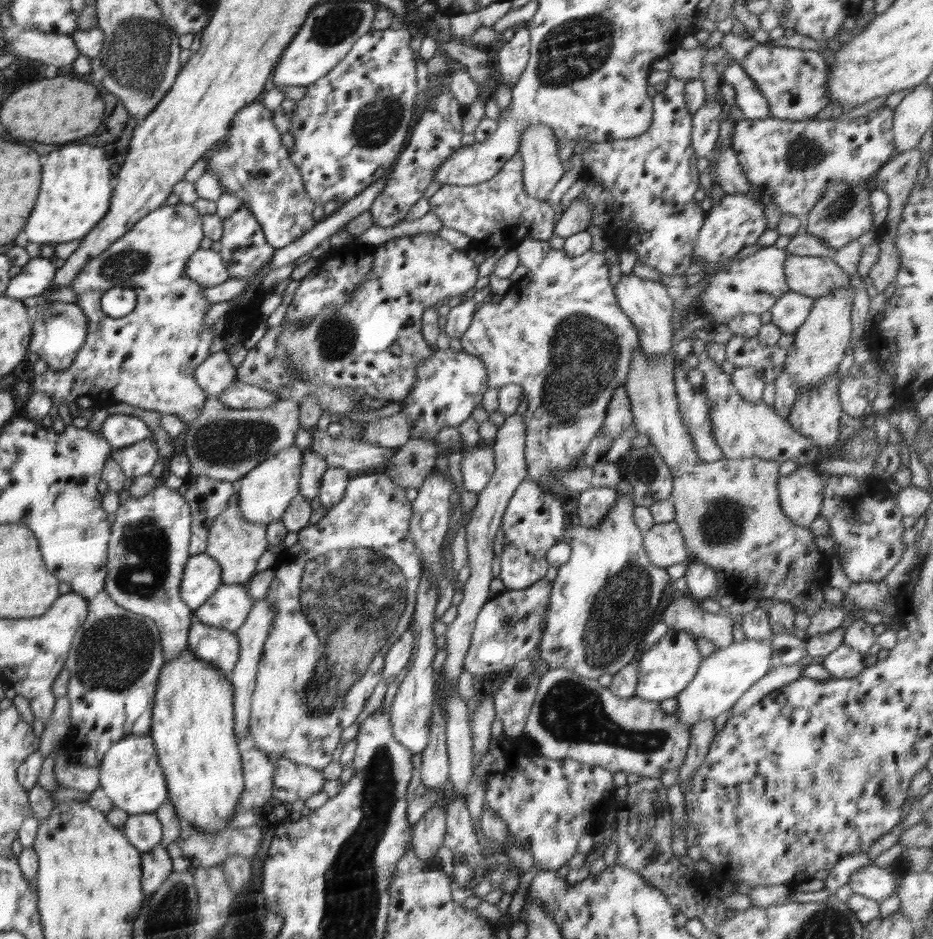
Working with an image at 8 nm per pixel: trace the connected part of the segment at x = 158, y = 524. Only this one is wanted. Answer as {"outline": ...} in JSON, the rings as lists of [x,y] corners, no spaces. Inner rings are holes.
{"outline":[[[161,480],[143,498],[129,497],[115,513],[111,544],[108,544],[106,592],[116,604],[155,621],[164,662],[170,662],[189,645],[188,632],[194,613],[180,597],[184,567],[191,556],[190,505]]]}

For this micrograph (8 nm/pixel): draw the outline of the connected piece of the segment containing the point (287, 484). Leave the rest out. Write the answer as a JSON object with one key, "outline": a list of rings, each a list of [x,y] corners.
{"outline":[[[296,445],[284,448],[256,466],[237,483],[236,496],[242,519],[266,526],[281,521],[290,501],[299,494],[302,455],[303,452]]]}

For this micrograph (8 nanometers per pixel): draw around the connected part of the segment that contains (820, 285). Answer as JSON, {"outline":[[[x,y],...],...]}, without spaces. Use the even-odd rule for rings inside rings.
{"outline":[[[788,255],[784,262],[786,284],[792,292],[816,299],[830,295],[830,290],[848,286],[851,276],[838,263],[822,256]]]}

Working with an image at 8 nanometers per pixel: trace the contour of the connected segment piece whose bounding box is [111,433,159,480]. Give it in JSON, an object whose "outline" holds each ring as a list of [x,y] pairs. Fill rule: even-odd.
{"outline":[[[152,433],[148,435],[148,438],[144,440],[140,440],[136,444],[132,444],[132,446],[127,446],[124,449],[113,450],[111,452],[111,458],[118,463],[122,473],[132,480],[135,478],[139,478],[140,476],[145,476],[150,473],[152,468],[154,467],[156,461],[159,458],[158,448],[156,446],[156,441],[152,438]]]}

